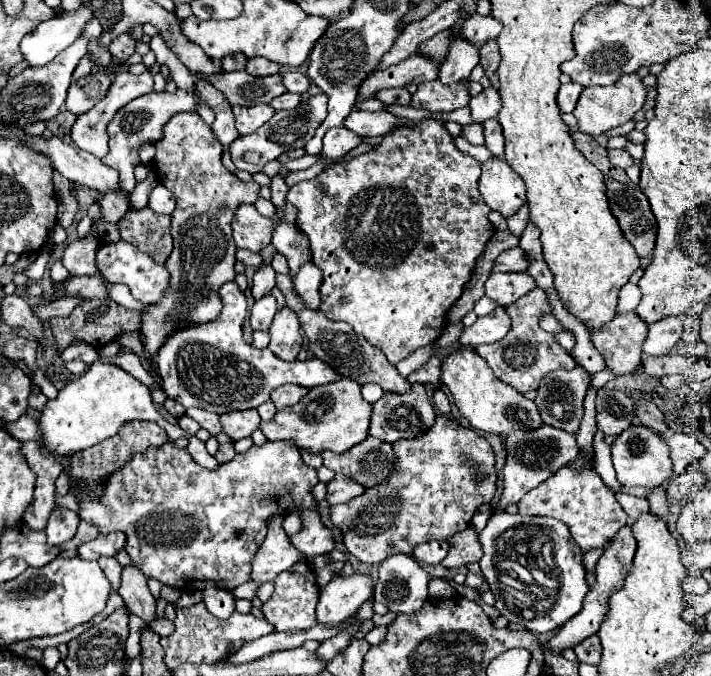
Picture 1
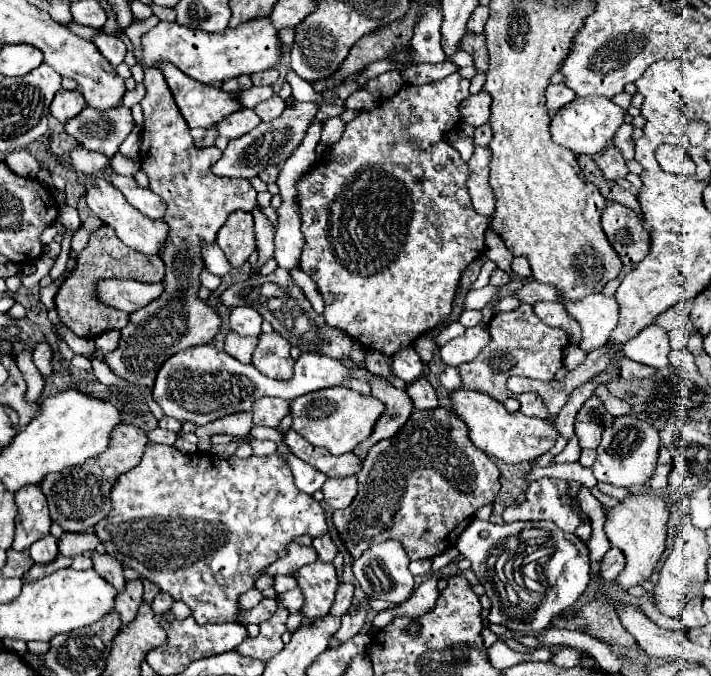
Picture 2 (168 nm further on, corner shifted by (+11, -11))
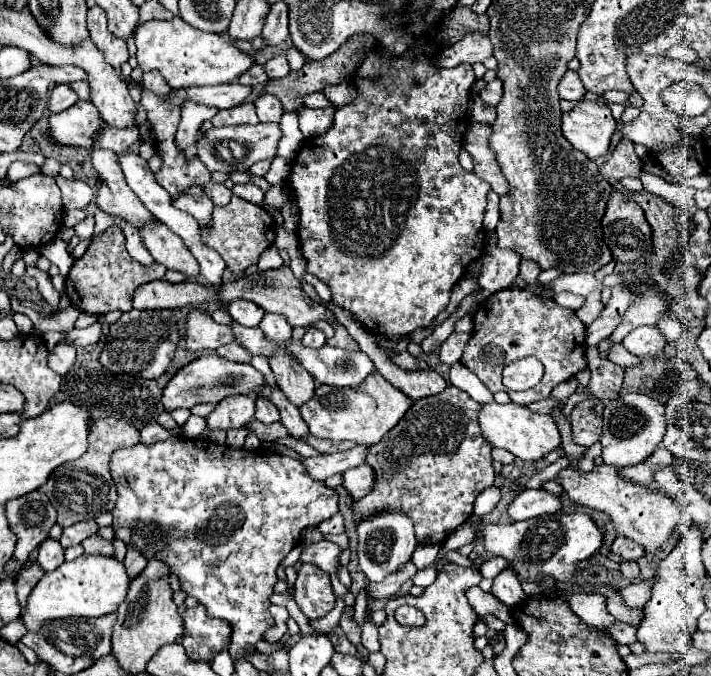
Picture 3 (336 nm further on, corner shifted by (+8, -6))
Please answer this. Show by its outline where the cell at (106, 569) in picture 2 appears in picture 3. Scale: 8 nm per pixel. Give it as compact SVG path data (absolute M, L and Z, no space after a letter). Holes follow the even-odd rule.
M93 535L93 537L85 539L81 545L83 545L87 555L111 555L111 557L115 557L113 543L103 539L103 537L99 537L99 535Z

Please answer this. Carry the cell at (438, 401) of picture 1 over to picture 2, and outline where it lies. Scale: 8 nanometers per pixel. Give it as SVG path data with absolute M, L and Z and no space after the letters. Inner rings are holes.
M420 376L412 384L408 384L406 392L408 392L408 396L410 396L410 400L412 400L416 410L430 410L430 408L438 406L436 392L434 392L432 384L424 376Z

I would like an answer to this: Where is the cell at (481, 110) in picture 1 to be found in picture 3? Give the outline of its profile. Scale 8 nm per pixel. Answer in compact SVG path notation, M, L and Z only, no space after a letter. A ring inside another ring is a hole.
M495 79L495 81L487 83L487 85L485 85L477 95L483 99L483 103L487 103L487 105L495 107L495 105L499 103L501 95L503 95L503 85L501 85L501 81L499 81L499 79Z

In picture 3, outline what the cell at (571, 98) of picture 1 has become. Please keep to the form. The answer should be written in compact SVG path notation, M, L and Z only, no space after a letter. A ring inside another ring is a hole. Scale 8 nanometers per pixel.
M567 71L563 75L563 79L559 81L559 97L569 99L569 101L577 101L583 95L585 95L585 87L583 87L577 71Z

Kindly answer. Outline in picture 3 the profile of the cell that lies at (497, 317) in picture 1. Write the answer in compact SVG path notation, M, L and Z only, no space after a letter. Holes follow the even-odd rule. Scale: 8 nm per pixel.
M451 333L449 339L439 349L439 359L447 365L457 363L461 359L463 349L467 347L469 339L471 339L471 333Z

